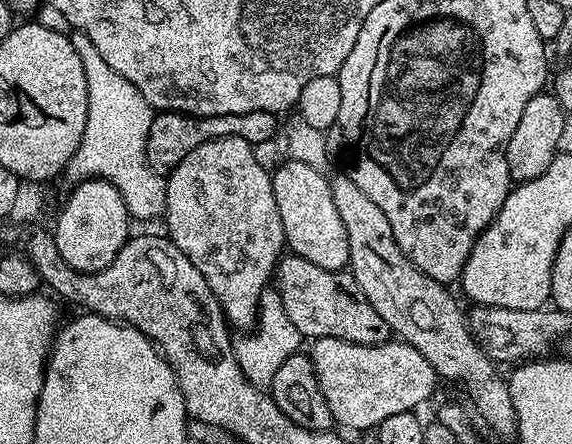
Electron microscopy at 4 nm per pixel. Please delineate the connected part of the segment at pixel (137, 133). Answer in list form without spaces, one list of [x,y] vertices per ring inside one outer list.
[[[72,31],[70,37],[73,50],[77,50],[77,58],[81,58],[81,70],[85,70],[87,121],[85,134],[79,149],[67,164],[65,176],[71,182],[96,178],[107,180],[121,194],[132,221],[160,219],[165,210],[167,181],[151,169],[145,154],[153,115],[151,104],[143,97],[141,90],[129,82],[129,78],[117,74],[117,70],[101,58],[97,46],[89,42],[84,32]]]

